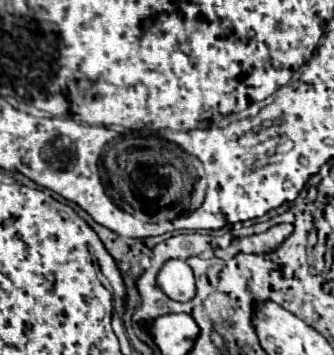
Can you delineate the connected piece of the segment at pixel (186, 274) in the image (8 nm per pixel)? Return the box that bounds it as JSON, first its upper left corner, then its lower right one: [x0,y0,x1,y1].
[157,259,197,301]

